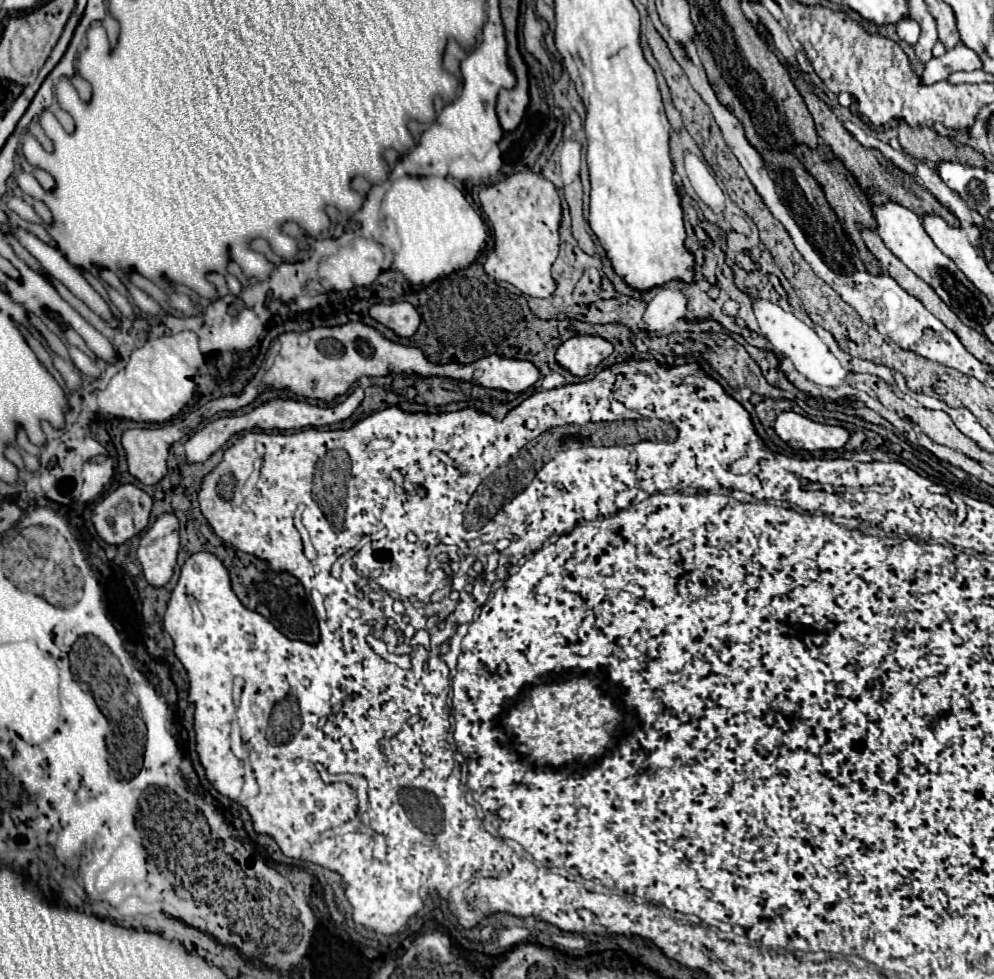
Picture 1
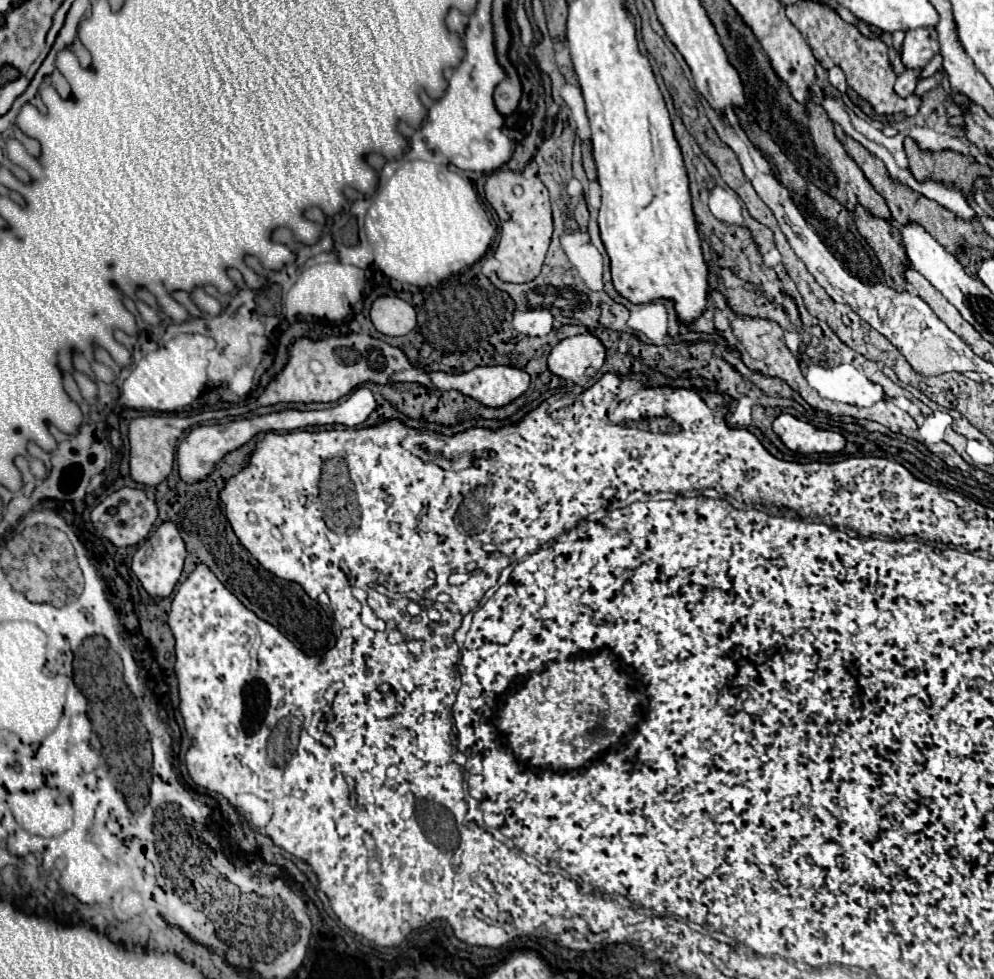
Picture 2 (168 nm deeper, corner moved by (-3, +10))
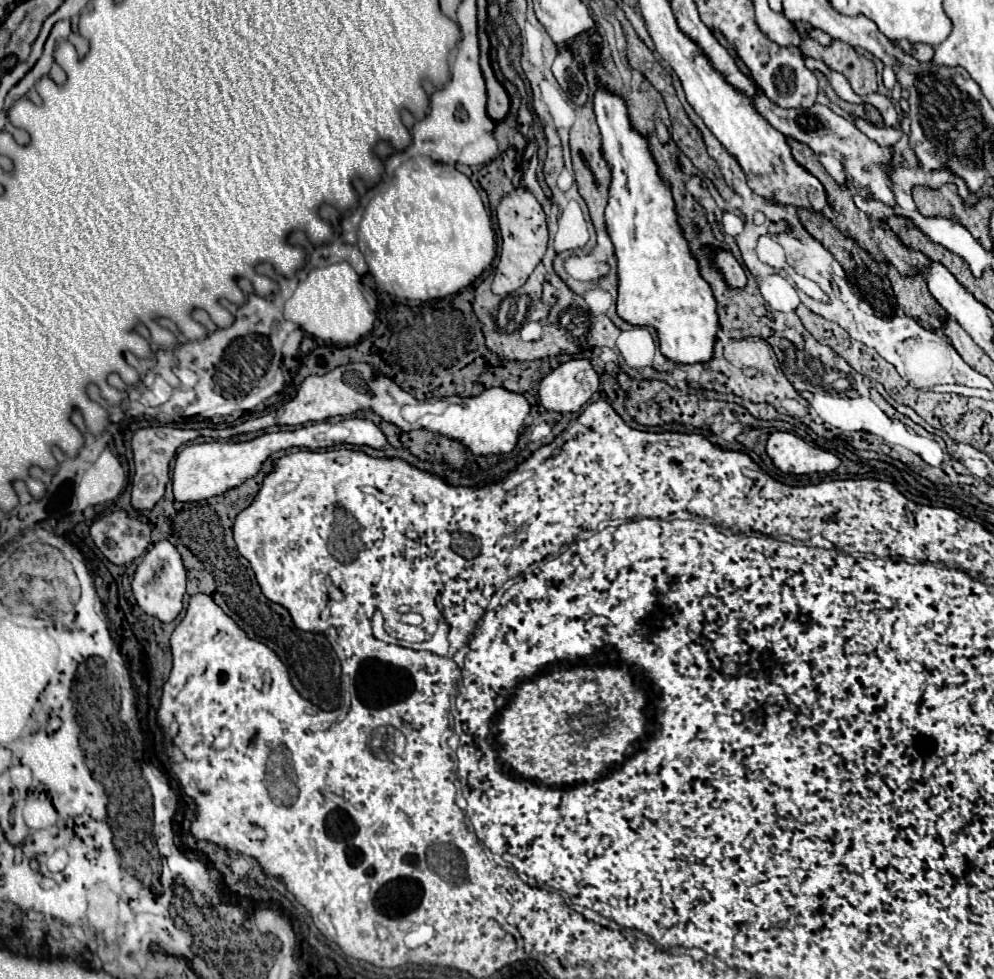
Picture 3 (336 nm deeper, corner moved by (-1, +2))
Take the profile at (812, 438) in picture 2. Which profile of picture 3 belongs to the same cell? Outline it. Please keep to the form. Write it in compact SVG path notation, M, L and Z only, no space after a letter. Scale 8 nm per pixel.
M773 432L767 440L767 454L771 456L773 464L785 474L831 472L841 464L833 452L809 446L791 432Z

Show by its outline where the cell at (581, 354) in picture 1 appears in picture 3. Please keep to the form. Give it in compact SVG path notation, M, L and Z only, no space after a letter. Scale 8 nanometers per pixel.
M571 358L549 374L539 384L541 404L553 412L577 412L597 392L599 374L589 358Z

